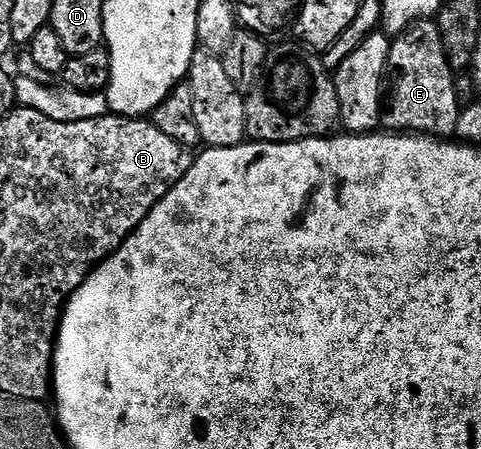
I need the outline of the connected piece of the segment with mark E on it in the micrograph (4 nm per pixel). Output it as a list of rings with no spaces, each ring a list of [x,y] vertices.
[[[434,20],[416,21],[392,40],[386,76],[395,77],[395,82],[392,85],[390,82],[383,103],[381,125],[384,130],[440,139],[455,137],[460,110],[454,91],[456,74],[447,61],[441,31]]]

